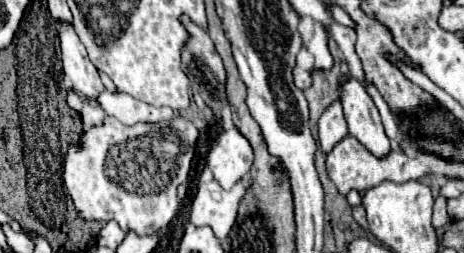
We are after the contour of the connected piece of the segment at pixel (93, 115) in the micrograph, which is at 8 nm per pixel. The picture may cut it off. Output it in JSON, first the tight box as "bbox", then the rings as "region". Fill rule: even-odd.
{"bbox":[80,102,104,128],"region":[[[88,102],[88,106],[82,108],[80,114],[82,114],[82,120],[84,120],[84,126],[86,126],[86,128],[90,128],[90,126],[94,126],[94,124],[100,124],[102,118],[104,118],[104,112],[102,112],[100,108],[94,108],[90,102]]]}

